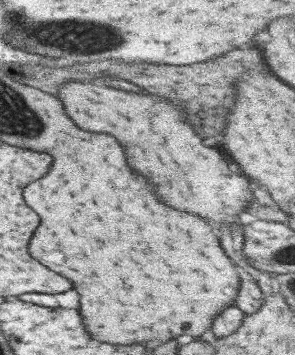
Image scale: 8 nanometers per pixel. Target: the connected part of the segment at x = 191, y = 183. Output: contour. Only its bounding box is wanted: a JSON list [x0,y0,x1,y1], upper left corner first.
[57,80,253,226]

